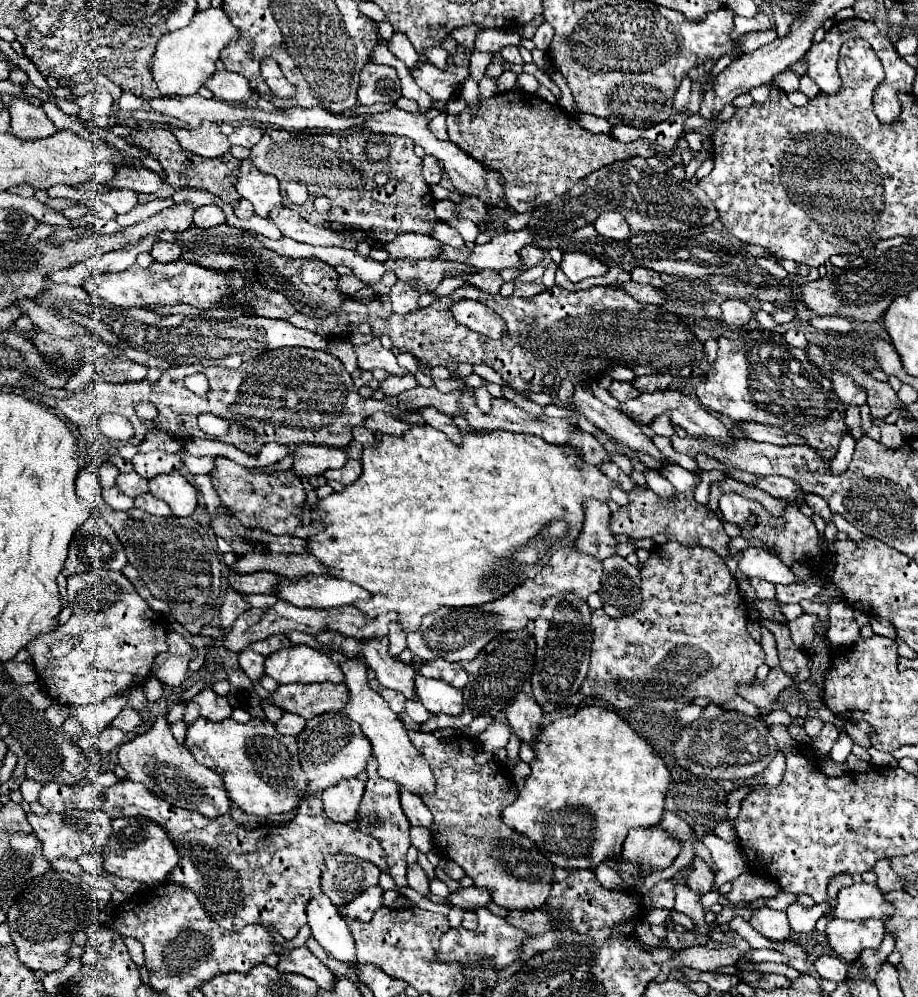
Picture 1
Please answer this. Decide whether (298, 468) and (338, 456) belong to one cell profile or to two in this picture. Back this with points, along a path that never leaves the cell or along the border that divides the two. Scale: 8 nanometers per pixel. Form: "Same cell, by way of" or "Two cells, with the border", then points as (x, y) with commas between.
Same cell, by way of (318, 459)

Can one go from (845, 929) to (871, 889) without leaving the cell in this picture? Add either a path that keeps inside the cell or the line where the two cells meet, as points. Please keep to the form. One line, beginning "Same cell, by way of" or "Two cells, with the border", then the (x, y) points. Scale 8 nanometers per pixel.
Two cells, with the border (829, 918), (838, 918), (852, 921), (868, 919), (879, 919), (884, 921)

